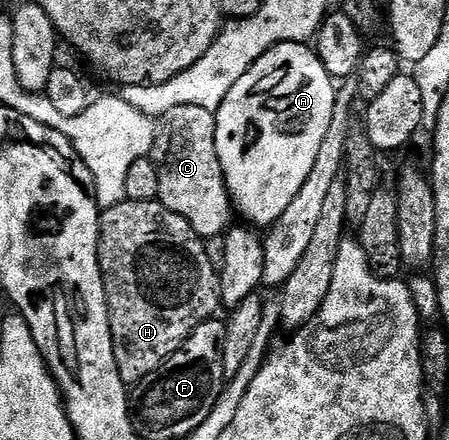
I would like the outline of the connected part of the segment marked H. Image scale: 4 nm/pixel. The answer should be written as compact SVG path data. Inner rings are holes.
M159 200L154 202L130 202L122 201L113 206L107 207L100 215L100 239L98 240L98 260L100 271L104 281L104 291L108 301L108 315L110 316L110 332L114 344L114 360L118 364L118 372L122 376L125 386L134 388L147 374L154 374L158 367L167 362L168 357L182 348L186 339L194 333L197 328L213 317L215 310L221 309L220 304L220 276L210 264L210 256L206 256L204 247L205 239L194 232L194 228L178 212L170 212Z

